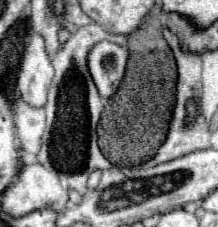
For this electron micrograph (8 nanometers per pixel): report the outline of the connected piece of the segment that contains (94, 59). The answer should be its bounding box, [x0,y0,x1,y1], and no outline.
[87,41,127,97]

